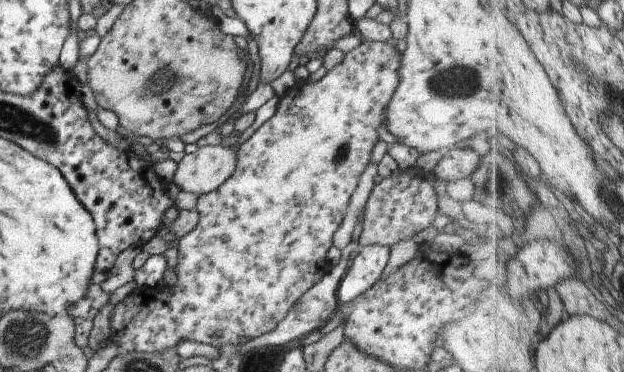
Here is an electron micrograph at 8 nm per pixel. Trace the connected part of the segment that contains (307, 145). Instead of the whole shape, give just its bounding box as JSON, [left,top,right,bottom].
[110,40,403,352]

